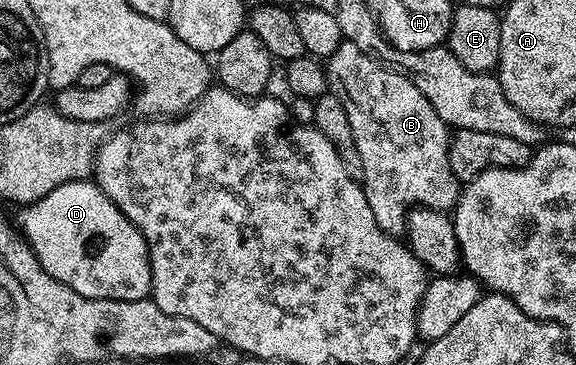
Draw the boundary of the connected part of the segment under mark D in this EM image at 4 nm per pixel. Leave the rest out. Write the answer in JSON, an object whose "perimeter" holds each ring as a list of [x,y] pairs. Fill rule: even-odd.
{"perimeter":[[[95,181],[67,182],[54,188],[42,200],[31,203],[20,214],[18,229],[34,252],[38,264],[54,280],[74,288],[84,298],[113,298],[114,300],[142,300],[152,293],[152,273],[148,245],[126,220],[126,216],[103,194]]]}

